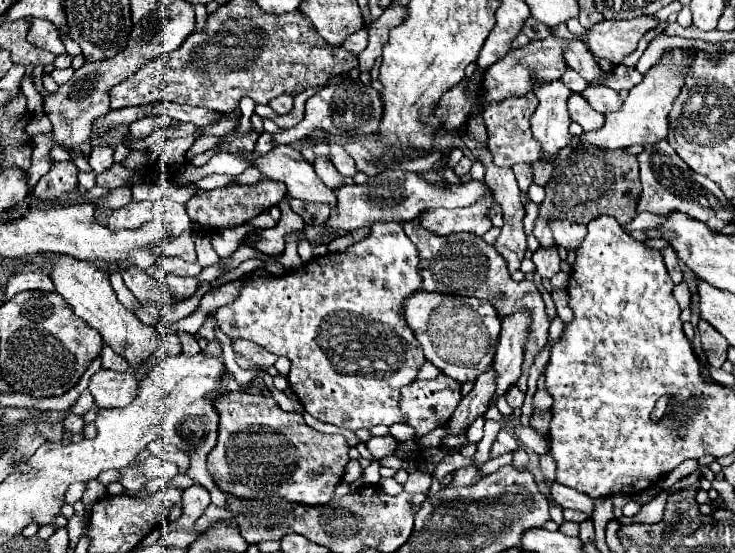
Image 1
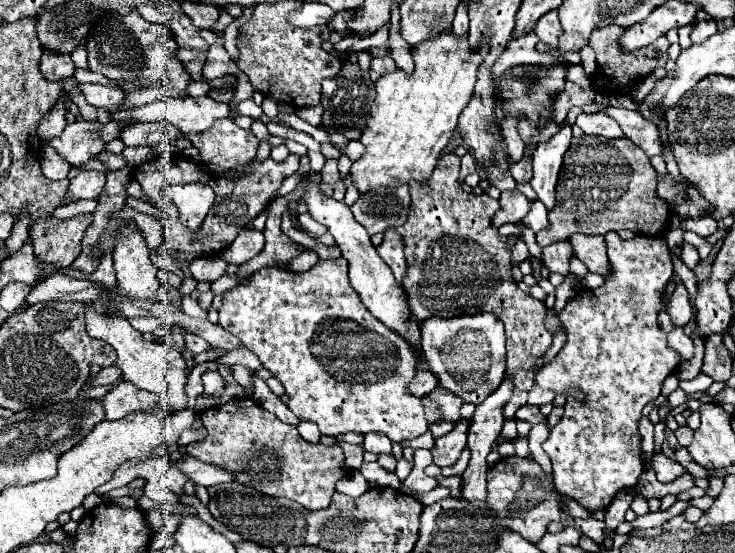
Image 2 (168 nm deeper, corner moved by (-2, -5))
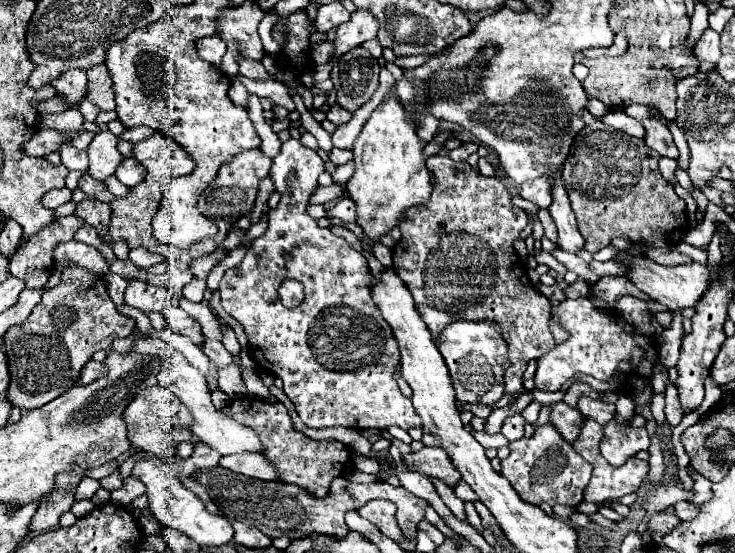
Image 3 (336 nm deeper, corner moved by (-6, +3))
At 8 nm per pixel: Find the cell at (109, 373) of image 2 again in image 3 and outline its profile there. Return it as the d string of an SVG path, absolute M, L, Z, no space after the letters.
M90 360L90 362L84 366L82 374L80 374L80 382L82 382L82 384L90 384L90 382L106 376L106 370L108 370L106 364L100 364L100 362L96 362L96 360Z

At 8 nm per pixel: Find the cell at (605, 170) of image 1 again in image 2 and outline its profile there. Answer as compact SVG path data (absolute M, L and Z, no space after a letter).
M582 136L574 138L570 148L566 150L562 168L560 168L560 178L556 186L556 208L548 214L550 218L550 228L540 230L536 234L536 242L542 248L546 244L558 242L558 240L568 240L572 234L606 234L612 230L622 230L628 228L638 236L650 236L656 238L658 234L668 230L670 224L670 208L666 200L658 200L656 194L656 170L650 164L650 158L632 144L626 138L604 138L604 136Z

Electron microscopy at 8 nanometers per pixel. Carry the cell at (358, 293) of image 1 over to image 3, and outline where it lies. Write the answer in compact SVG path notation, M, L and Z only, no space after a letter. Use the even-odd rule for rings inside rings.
M294 138L282 144L280 154L274 158L274 168L270 168L270 178L280 194L280 202L268 212L268 230L254 240L240 266L226 270L220 282L222 306L242 324L254 362L284 382L284 392L296 406L296 412L306 426L346 426L356 430L384 430L392 424L404 430L422 426L422 418L414 412L410 398L406 398L396 384L396 370L400 368L402 356L392 328L382 320L378 308L372 304L366 258L344 238L334 236L330 228L320 228L306 212L308 198L312 196L322 172L324 162L314 150L302 146ZM284 252L290 252L292 258L284 258ZM284 280L298 280L304 286L304 300L294 308L286 308L280 302L278 288ZM358 320L362 320L362 324L358 324Z

